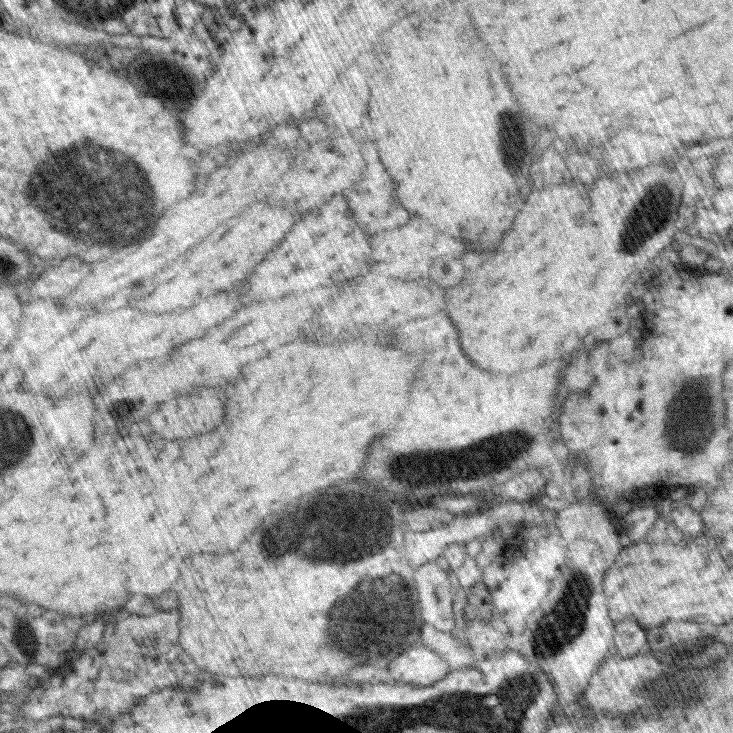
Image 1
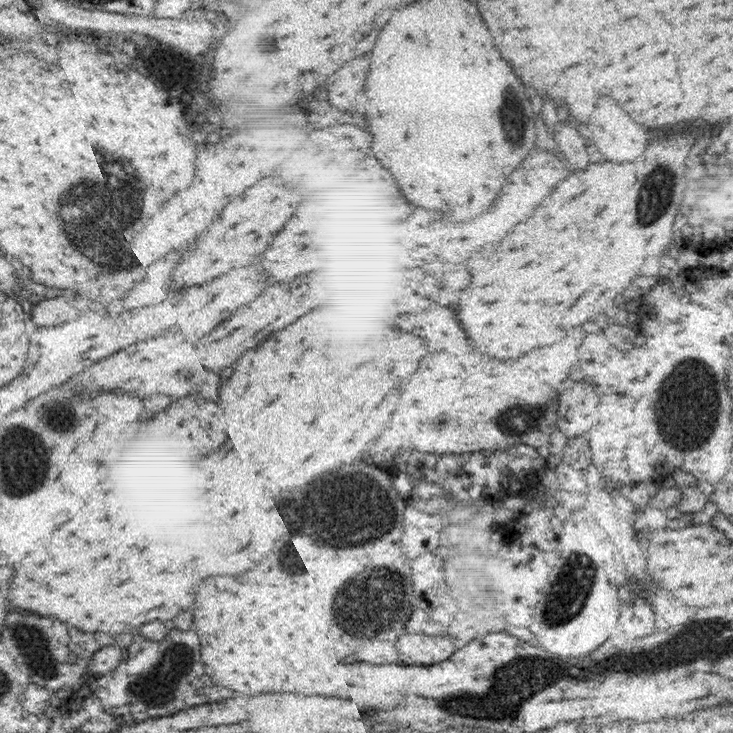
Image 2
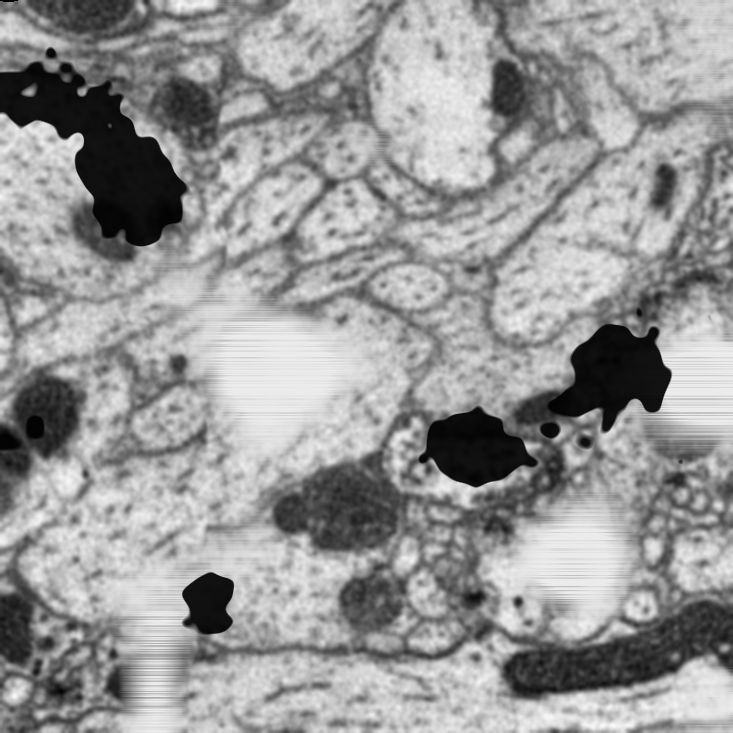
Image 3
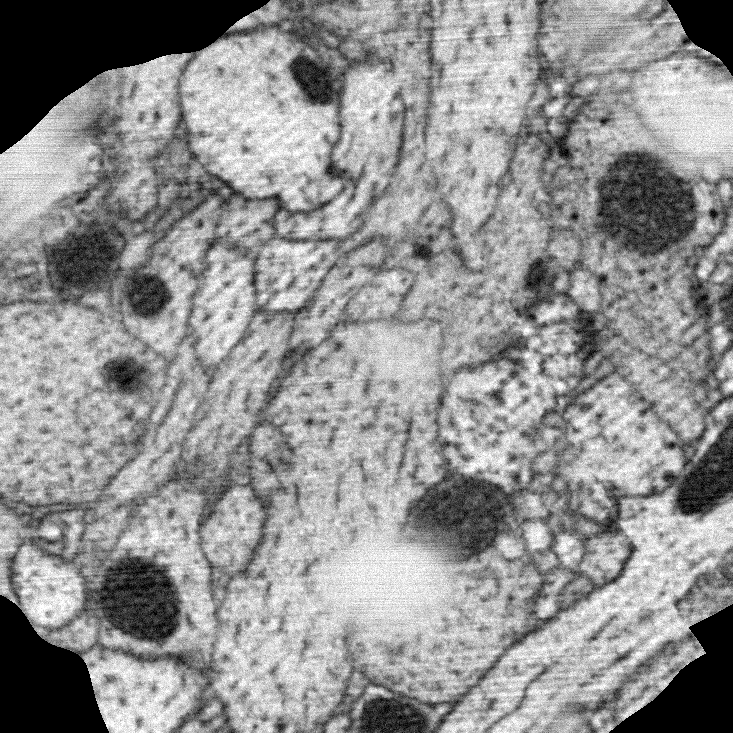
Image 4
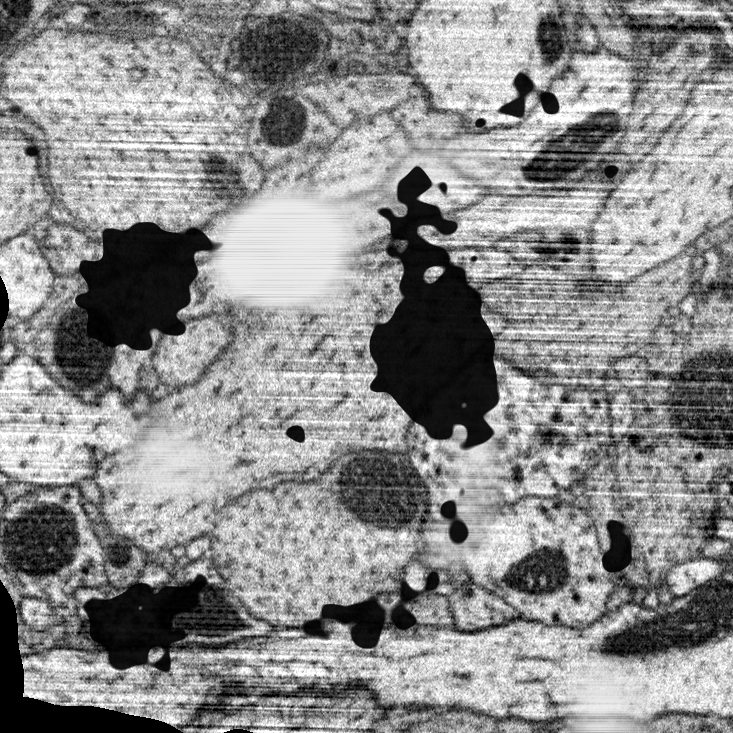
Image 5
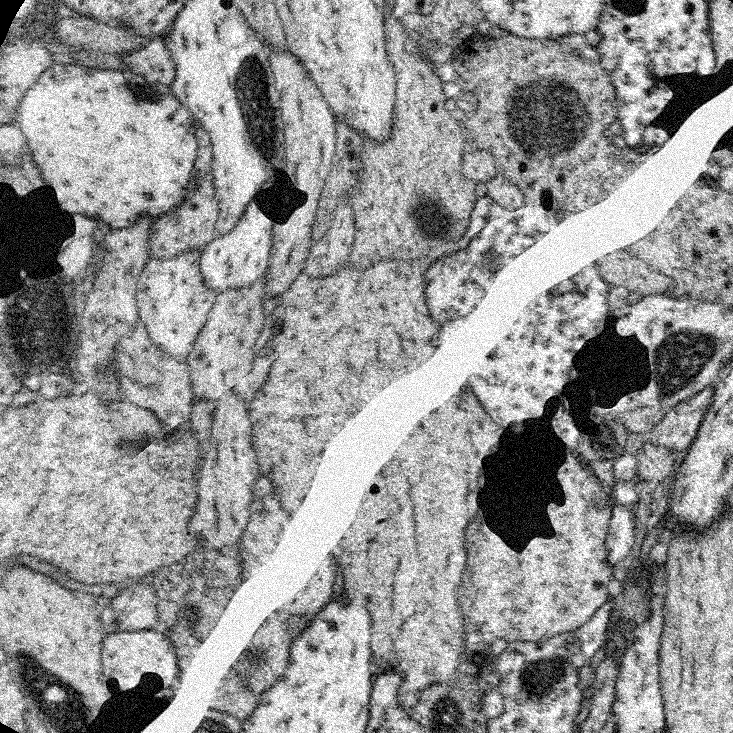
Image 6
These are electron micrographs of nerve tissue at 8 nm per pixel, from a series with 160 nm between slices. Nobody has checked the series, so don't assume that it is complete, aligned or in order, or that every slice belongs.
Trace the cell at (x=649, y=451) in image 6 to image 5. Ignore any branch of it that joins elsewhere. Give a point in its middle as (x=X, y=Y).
(x=434, y=611)

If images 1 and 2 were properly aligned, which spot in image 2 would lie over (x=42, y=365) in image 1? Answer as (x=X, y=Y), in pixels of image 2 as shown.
(x=57, y=386)

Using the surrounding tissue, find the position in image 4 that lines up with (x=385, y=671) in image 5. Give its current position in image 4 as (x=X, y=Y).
(x=577, y=657)

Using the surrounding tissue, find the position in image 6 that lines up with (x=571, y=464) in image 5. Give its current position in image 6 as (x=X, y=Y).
(x=593, y=289)

